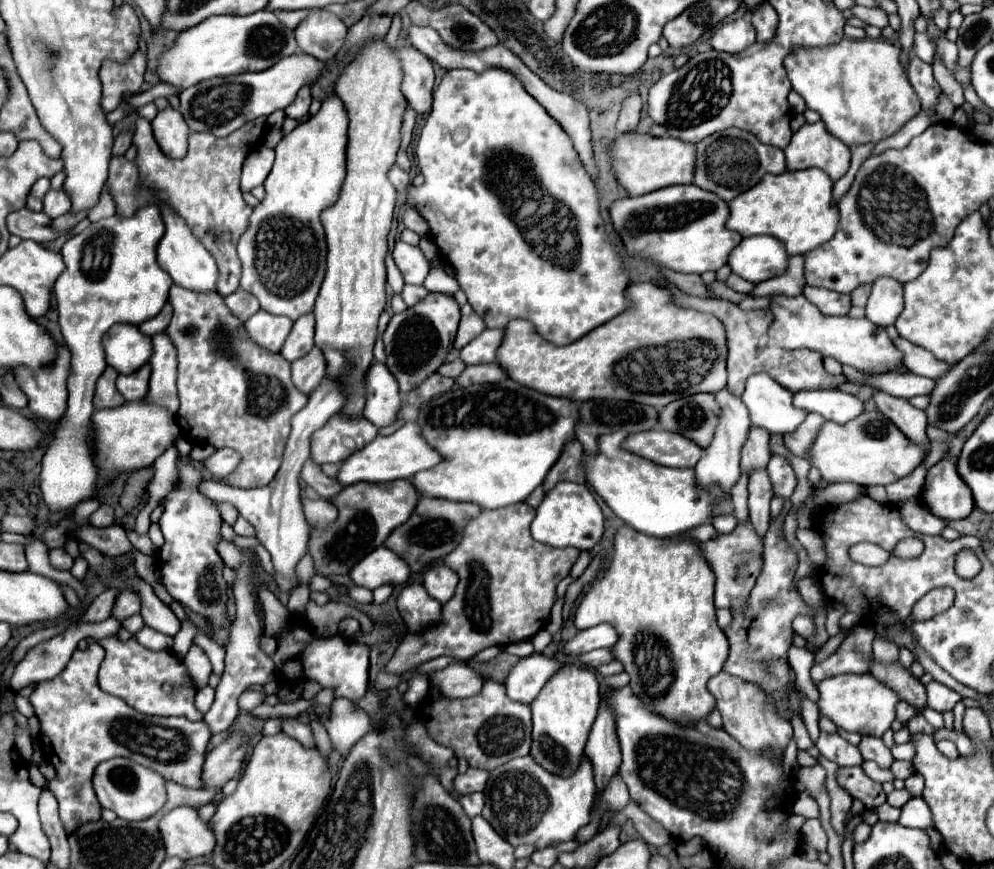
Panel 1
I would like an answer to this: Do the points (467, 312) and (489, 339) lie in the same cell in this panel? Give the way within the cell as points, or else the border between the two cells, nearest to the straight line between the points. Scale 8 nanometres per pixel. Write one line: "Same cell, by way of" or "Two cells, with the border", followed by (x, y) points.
Two cells, with the border (460, 350), (462, 350), (464, 346), (467, 346), (470, 342), (472, 342), (474, 338), (477, 338), (486, 329)

